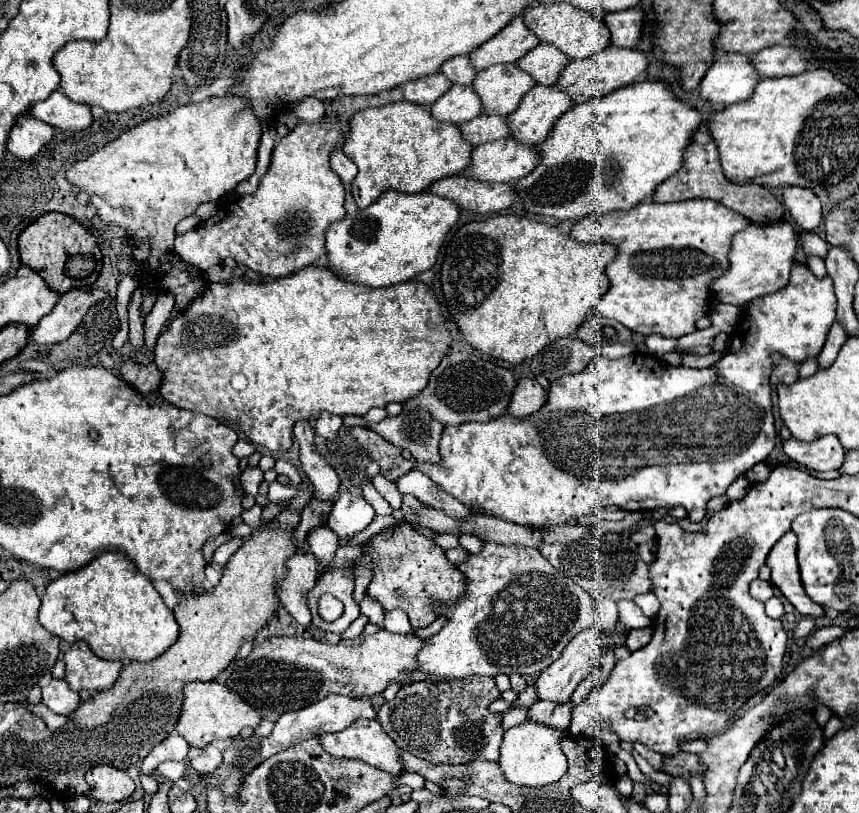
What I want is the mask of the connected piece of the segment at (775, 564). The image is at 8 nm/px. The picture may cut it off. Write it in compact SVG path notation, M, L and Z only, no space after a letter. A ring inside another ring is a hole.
M789 530L769 552L767 556L767 566L771 568L771 582L783 592L783 596L797 608L799 614L803 616L823 616L823 608L819 604L813 604L807 596L805 590L801 588L801 578L797 576L797 558L795 558L795 548L797 548L797 536Z

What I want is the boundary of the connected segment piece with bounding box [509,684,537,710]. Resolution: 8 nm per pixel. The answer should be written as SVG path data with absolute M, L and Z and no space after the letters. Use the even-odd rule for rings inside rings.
M533 684L528 685L523 693L520 694L520 698L513 702L512 710L516 707L530 706L537 701L537 695L535 692L535 686Z

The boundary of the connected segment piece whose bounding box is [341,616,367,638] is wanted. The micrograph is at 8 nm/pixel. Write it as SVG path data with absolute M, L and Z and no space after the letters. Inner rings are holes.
M359 616L357 620L353 620L353 624L345 632L341 632L341 638L357 638L363 632L365 624L367 624L367 618L365 616Z

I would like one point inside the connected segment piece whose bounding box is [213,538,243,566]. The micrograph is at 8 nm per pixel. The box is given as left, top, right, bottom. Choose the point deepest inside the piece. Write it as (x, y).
(223, 553)

